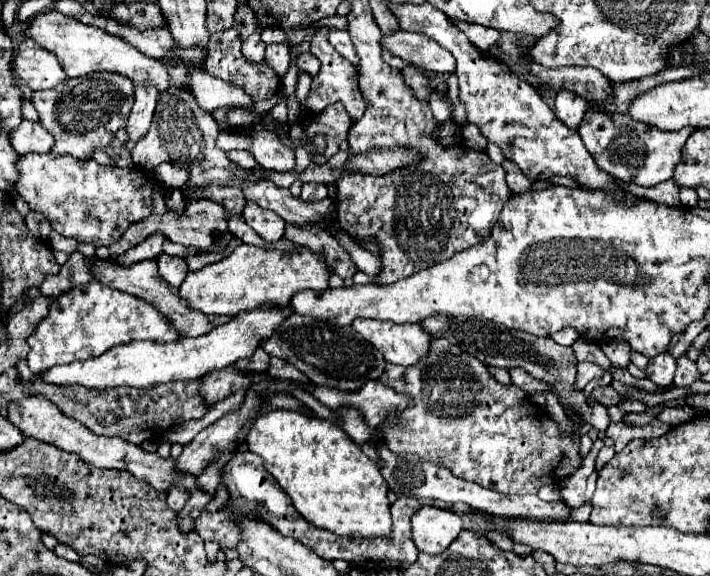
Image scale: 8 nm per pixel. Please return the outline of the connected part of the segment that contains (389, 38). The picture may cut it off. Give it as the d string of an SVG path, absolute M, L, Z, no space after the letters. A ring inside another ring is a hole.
M398 30L382 36L382 46L388 48L394 56L404 58L408 64L420 70L440 74L454 72L454 56L432 38L426 38L424 34Z

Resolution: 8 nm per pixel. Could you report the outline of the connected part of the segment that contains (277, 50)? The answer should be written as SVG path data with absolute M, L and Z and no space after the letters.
M272 44L266 48L266 64L282 78L290 68L290 48L286 44Z

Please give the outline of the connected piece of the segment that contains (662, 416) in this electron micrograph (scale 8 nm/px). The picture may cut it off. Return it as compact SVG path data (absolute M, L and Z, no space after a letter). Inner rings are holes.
M685 406L683 408L665 407L660 412L657 419L664 423L667 423L674 428L676 426L679 426L680 424L683 424L684 422L692 420L693 417L694 411L689 406Z

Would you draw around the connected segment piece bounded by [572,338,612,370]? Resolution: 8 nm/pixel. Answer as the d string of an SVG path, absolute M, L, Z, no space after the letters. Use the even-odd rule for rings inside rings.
M584 338L576 340L576 344L572 346L572 350L576 352L576 358L578 358L580 362L582 362L582 360L590 360L590 362L598 364L598 366L604 368L604 370L612 368L612 366L610 366L610 360L604 356L604 352L602 352L596 344L592 344L592 342L584 340Z

